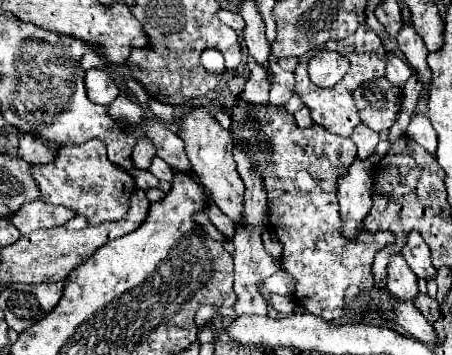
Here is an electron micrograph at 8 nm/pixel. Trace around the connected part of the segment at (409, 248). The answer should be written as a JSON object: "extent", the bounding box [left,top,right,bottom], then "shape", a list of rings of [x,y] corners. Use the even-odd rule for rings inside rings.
{"extent":[402,232,436,280],"shape":[[[410,232],[408,242],[404,244],[402,256],[418,278],[424,278],[424,280],[436,278],[436,270],[432,268],[432,262],[430,262],[430,250],[418,232]]]}

